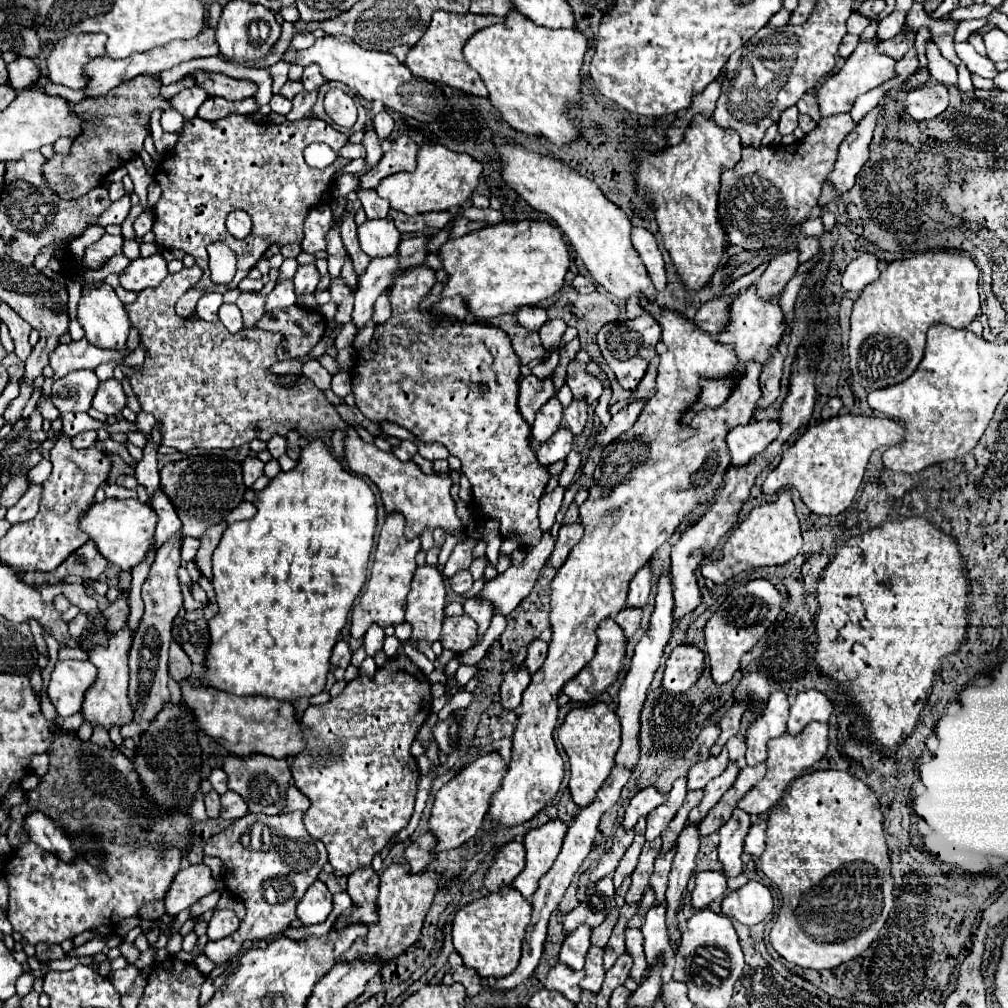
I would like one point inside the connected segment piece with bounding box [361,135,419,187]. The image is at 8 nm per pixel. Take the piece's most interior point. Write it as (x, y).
(403, 156)

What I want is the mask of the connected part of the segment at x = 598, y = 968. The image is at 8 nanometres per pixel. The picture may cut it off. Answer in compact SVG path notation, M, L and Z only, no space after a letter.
M591 947L585 959L585 979L581 981L583 991L597 993L603 983L603 949L601 947Z

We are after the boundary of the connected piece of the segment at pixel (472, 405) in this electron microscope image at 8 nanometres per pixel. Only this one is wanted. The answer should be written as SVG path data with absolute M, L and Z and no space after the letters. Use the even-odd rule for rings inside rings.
M423 265L419 267L413 267L413 269L407 269L403 273L399 273L395 277L395 283L393 287L389 289L391 291L391 309L393 309L393 315L389 321L377 325L375 329L375 335L373 335L373 341L369 343L369 347L365 347L359 355L357 355L357 361L355 361L355 367L351 371L353 375L353 393L355 393L355 399L357 399L357 407L359 411L371 419L371 421L393 421L405 429L409 429L411 433L415 433L421 441L439 441L443 443L451 455L459 457L461 459L461 471L463 475L471 481L471 491L473 491L473 513L477 519L483 519L483 521L489 521L489 519L497 519L499 521L499 533L503 539L511 539L515 541L519 547L535 547L543 535L543 531L539 529L539 519L537 519L537 503L539 503L539 497L543 495L545 487L547 487L547 481L551 479L551 473L549 473L549 467L547 465L541 465L537 461L537 455L535 451L531 449L531 425L527 425L527 421L523 419L521 411L519 411L519 377L521 377L521 361L519 357L515 355L513 347L511 347L511 341L507 337L507 333L499 327L487 327L487 325L465 325L467 327L467 333L461 331L463 325L459 325L461 321L441 321L439 325L433 325L431 323L431 315L429 313L421 313L419 311L419 303L421 299L431 291L431 287L435 285L435 271L433 269L427 269ZM469 371L497 371L495 373L495 381L491 383L473 383L471 381L471 373Z

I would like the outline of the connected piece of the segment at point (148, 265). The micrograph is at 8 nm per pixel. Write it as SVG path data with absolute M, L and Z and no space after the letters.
M155 253L151 257L133 259L119 273L119 281L121 281L123 289L139 293L139 291L143 291L147 287L157 287L167 275L169 275L167 261L163 259L161 253Z

